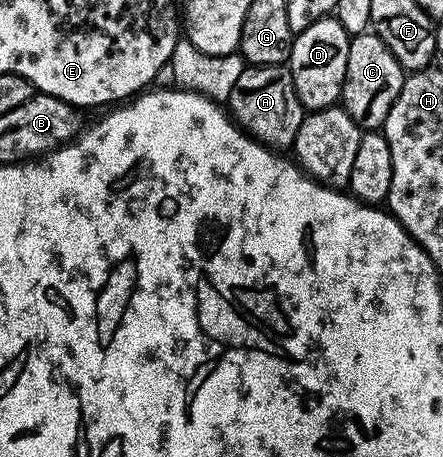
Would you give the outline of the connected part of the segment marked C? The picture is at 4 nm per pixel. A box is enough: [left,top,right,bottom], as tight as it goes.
[340,34,407,131]

